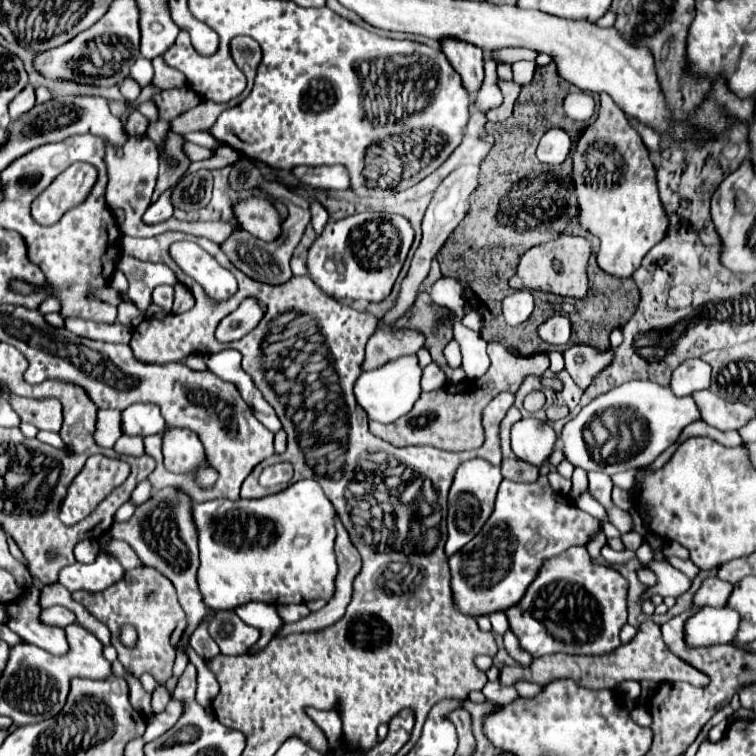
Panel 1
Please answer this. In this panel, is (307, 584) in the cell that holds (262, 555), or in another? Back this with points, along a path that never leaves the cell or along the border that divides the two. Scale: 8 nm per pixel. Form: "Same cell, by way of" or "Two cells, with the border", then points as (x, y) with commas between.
Same cell, by way of (296, 559)

